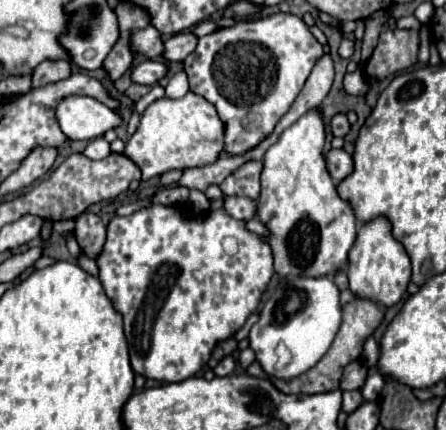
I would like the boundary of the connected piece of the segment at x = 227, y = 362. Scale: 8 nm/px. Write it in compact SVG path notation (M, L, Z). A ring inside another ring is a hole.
M227 356L217 364L215 368L215 374L217 376L229 376L233 370L235 370L236 362L233 360L233 356Z

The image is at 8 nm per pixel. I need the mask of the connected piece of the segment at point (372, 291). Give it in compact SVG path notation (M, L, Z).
M377 216L371 222L365 222L357 230L355 244L349 252L349 290L359 298L375 300L383 306L393 306L401 300L411 280L411 262L401 242L391 234L391 222L385 216Z

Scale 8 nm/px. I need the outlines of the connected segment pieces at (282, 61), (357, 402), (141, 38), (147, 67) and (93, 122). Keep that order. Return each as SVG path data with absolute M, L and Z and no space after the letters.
M283 12L273 14L273 16L265 16L265 18L255 20L255 22L237 22L237 24L231 26L231 28L219 28L219 30L215 30L213 34L207 34L207 36L199 38L197 48L185 58L183 64L185 64L185 72L187 72L187 76L189 76L191 90L193 90L195 94L201 94L205 100L209 100L209 102L217 108L219 118L221 118L221 122L225 124L225 148L223 148L223 152L225 152L227 156L241 156L241 154L253 150L257 144L261 144L261 142L273 132L273 128L275 128L275 124L279 122L279 118L289 110L289 106L293 104L293 100L295 100L297 94L301 92L301 86L305 84L305 78L307 78L309 72L313 70L313 66L315 66L317 58L321 58L321 54L323 54L323 48L321 48L321 44L313 38L313 34L307 30L307 24L305 24L301 18L297 18L297 16L293 16L293 14L283 14Z
M349 390L349 392L343 392L343 412L351 414L353 410L357 410L357 406L361 406L363 402L363 396L359 390Z
M147 26L143 30L129 32L129 48L135 54L143 54L147 58L161 58L163 54L163 40L155 26Z
M145 60L137 66L131 68L131 80L135 84L145 84L145 86L153 86L155 82L159 82L167 72L167 66L163 62L155 62L155 60Z
M67 96L55 108L61 132L69 140L93 140L121 124L121 118L91 96Z

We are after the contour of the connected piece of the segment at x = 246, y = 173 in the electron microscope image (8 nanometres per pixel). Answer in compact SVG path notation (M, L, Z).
M249 160L243 166L239 166L233 174L221 182L221 190L225 196L247 196L247 198L259 198L261 186L259 186L259 176L263 170L261 160Z

